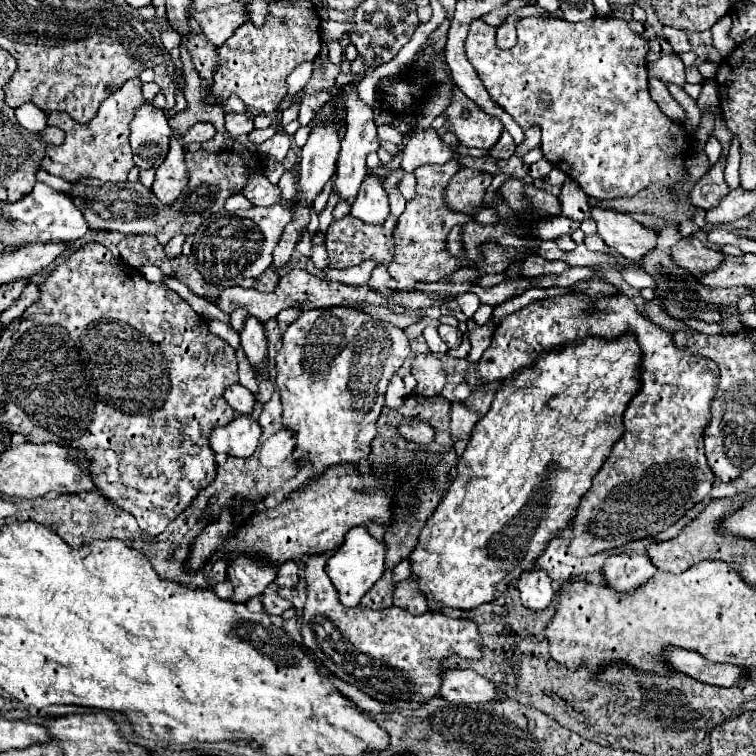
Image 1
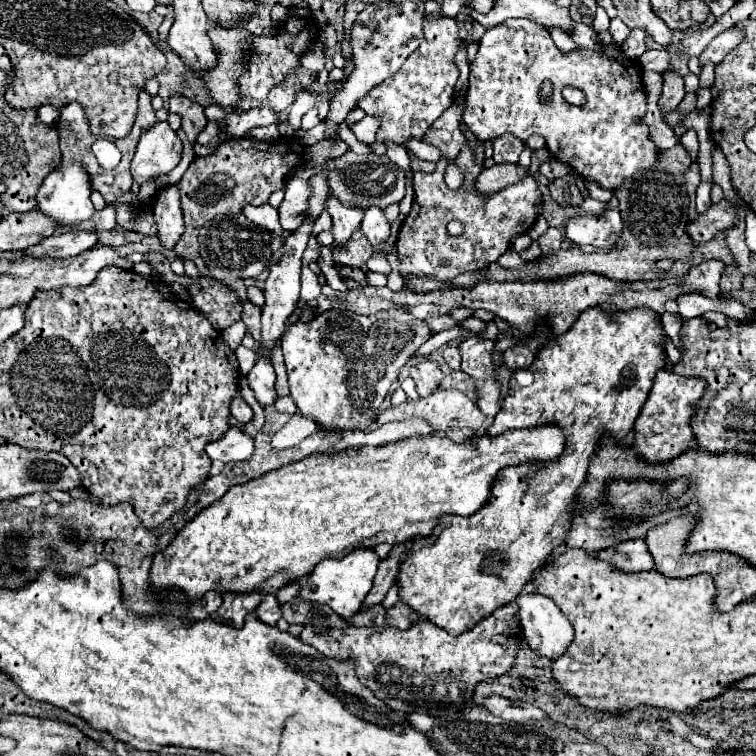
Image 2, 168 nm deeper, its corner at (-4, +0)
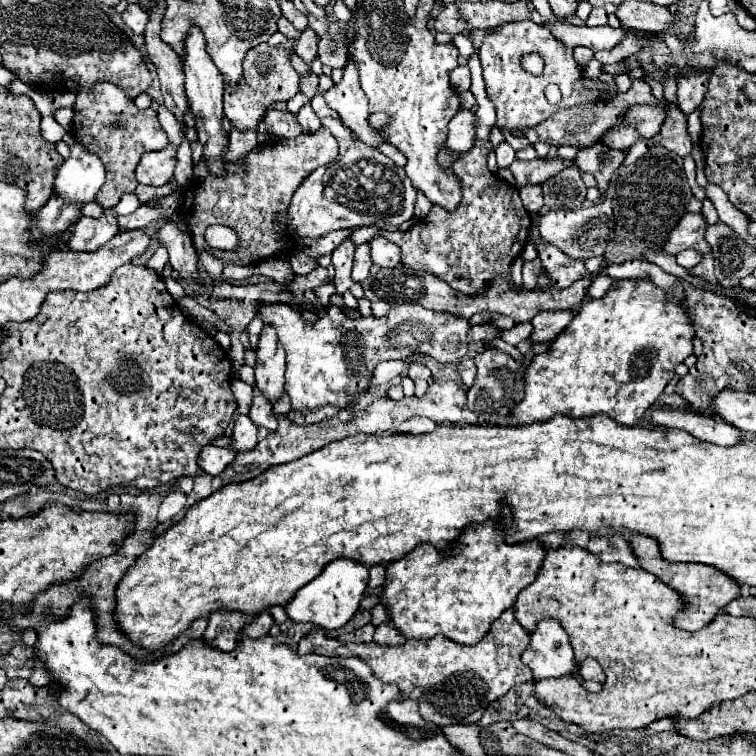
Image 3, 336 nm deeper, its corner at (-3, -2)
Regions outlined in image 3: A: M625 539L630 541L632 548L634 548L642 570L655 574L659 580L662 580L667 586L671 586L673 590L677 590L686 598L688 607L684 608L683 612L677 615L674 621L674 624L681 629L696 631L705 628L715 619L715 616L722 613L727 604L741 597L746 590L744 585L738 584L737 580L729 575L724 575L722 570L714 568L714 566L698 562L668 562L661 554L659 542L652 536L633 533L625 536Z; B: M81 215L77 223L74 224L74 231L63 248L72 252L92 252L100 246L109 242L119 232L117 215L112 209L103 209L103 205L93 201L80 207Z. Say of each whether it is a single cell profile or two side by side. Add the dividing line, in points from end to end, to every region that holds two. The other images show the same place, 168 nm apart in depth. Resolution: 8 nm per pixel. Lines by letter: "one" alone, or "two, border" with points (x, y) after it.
A: one
B: two, border (104, 209), (102, 214), (96, 217), (81, 215)

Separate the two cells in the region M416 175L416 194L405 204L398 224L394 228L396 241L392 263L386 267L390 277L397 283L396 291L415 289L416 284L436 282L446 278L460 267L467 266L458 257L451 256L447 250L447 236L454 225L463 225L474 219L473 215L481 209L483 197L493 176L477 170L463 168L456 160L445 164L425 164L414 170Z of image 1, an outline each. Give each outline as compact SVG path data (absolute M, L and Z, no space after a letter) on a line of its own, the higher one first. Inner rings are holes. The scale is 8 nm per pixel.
M453 160L445 164L425 164L414 170L417 182L416 194L412 200L406 202L404 212L397 217L398 224L393 231L396 241L395 254L392 263L386 267L390 277L397 283L397 292L409 288L415 289L416 284L423 282L442 280L451 272L467 266L458 257L451 256L446 248L450 229L456 224L463 225L474 219L473 215L450 210L444 202L446 185L460 167L459 163Z
M460 167L444 190L444 202L452 211L475 215L481 209L483 197L493 176L477 170Z

